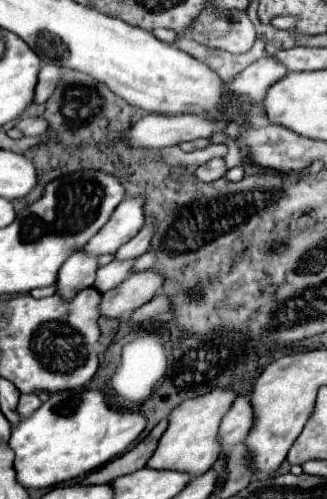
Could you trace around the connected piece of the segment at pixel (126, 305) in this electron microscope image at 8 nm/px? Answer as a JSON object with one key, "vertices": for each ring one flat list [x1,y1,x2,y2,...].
{"vertices":[[152,271,132,273,118,287,102,293,100,299,100,315,102,317,126,317,146,301,150,301,162,285,162,275]]}

